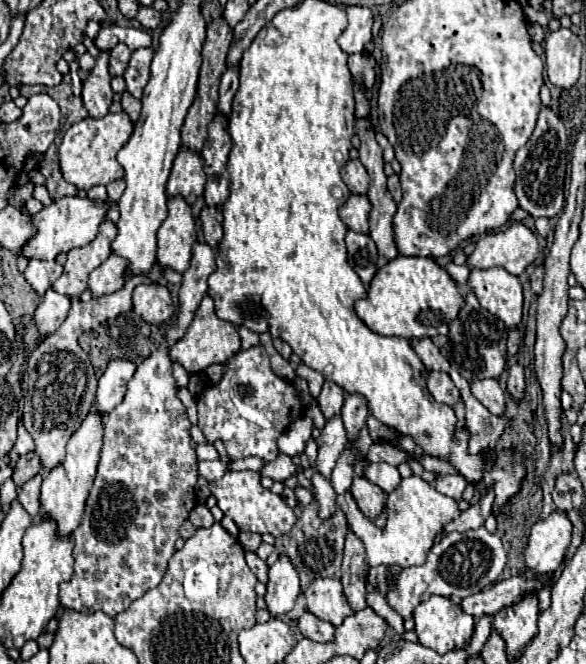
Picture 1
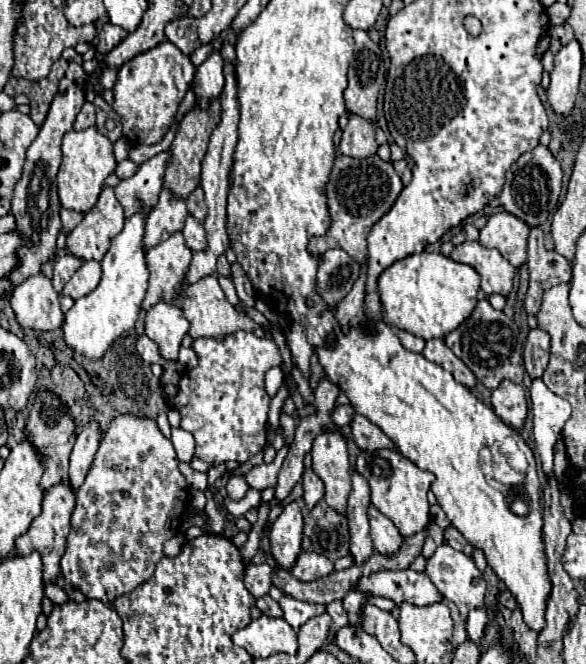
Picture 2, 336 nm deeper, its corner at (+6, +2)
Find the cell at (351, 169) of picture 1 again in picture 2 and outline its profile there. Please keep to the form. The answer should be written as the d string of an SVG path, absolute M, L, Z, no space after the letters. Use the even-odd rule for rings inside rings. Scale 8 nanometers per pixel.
M349 115L349 123L343 129L339 151L349 157L371 157L377 153L377 141L375 141L375 129L377 121L363 119L359 115Z

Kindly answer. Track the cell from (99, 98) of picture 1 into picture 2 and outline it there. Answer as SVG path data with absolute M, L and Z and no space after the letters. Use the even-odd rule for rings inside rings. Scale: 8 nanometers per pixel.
M87 101L87 103L81 107L81 111L79 111L77 119L75 119L75 129L77 129L77 131L83 131L83 129L93 127L93 125L95 125L95 107L93 107L93 103Z

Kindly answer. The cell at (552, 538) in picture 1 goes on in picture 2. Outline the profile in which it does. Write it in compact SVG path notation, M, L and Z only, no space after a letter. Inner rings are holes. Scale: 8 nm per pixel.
M473 609L473 613L469 613L465 629L467 629L467 637L471 641L479 641L485 633L485 625L491 619L491 615L487 613L487 609Z

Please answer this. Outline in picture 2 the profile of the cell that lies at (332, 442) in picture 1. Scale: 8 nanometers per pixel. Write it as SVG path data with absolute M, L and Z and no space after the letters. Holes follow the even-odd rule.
M307 469L303 475L303 489L305 489L303 501L305 501L307 509L311 511L323 499L323 491L325 491L321 485L321 479L311 469Z

